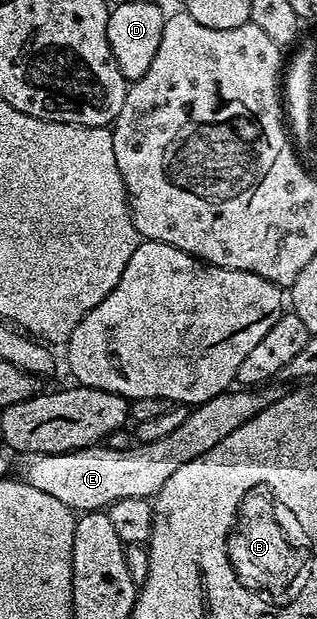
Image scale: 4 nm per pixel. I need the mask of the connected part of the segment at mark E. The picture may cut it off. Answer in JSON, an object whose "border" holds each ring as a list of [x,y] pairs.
{"border":[[[263,384],[257,388],[231,388],[223,394],[212,396],[207,402],[197,403],[187,413],[184,424],[180,424],[180,428],[175,428],[169,436],[134,444],[131,450],[113,450],[106,446],[110,444],[99,444],[83,446],[66,454],[43,452],[33,455],[26,466],[24,480],[32,488],[40,488],[40,492],[56,496],[60,504],[75,512],[105,511],[114,501],[128,497],[153,499],[164,480],[168,480],[168,476],[172,476],[172,472],[176,472],[180,464],[188,464],[188,460],[204,456],[209,450],[216,448],[220,440],[236,432],[236,428],[255,418],[273,402],[282,399],[283,387],[274,385],[278,384]]]}

